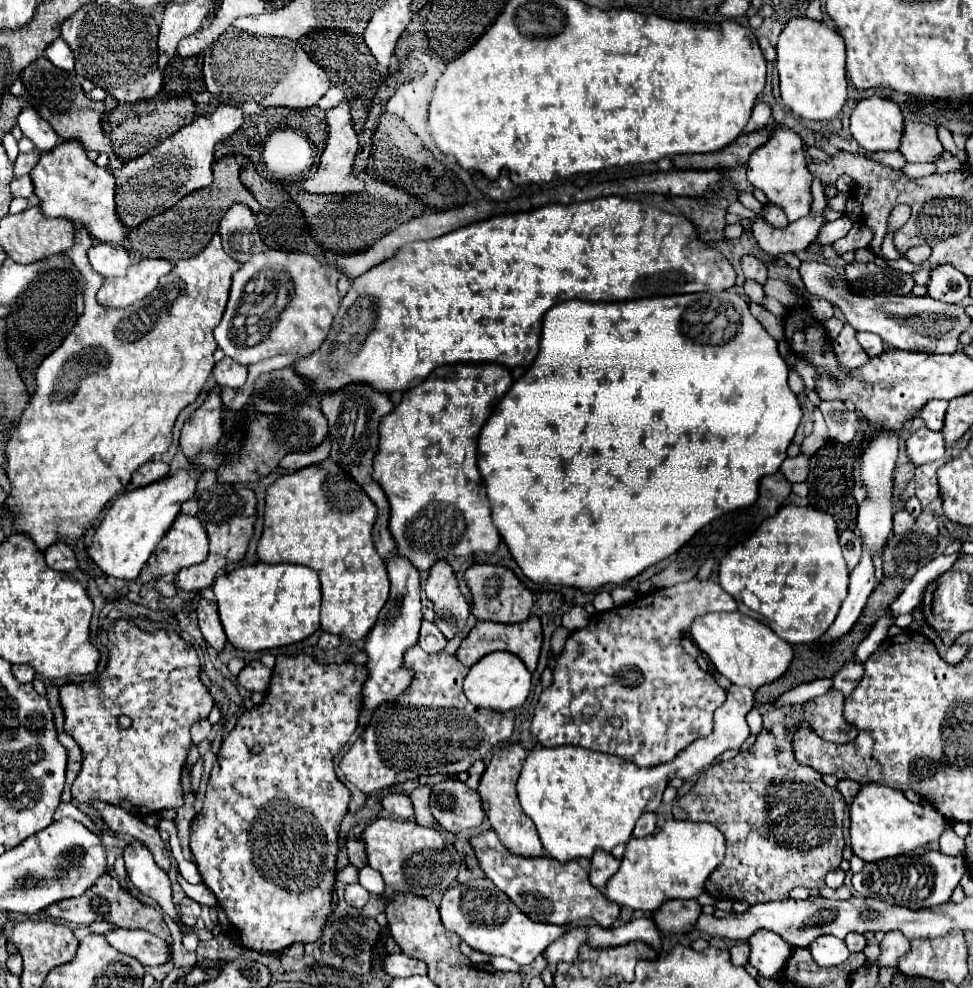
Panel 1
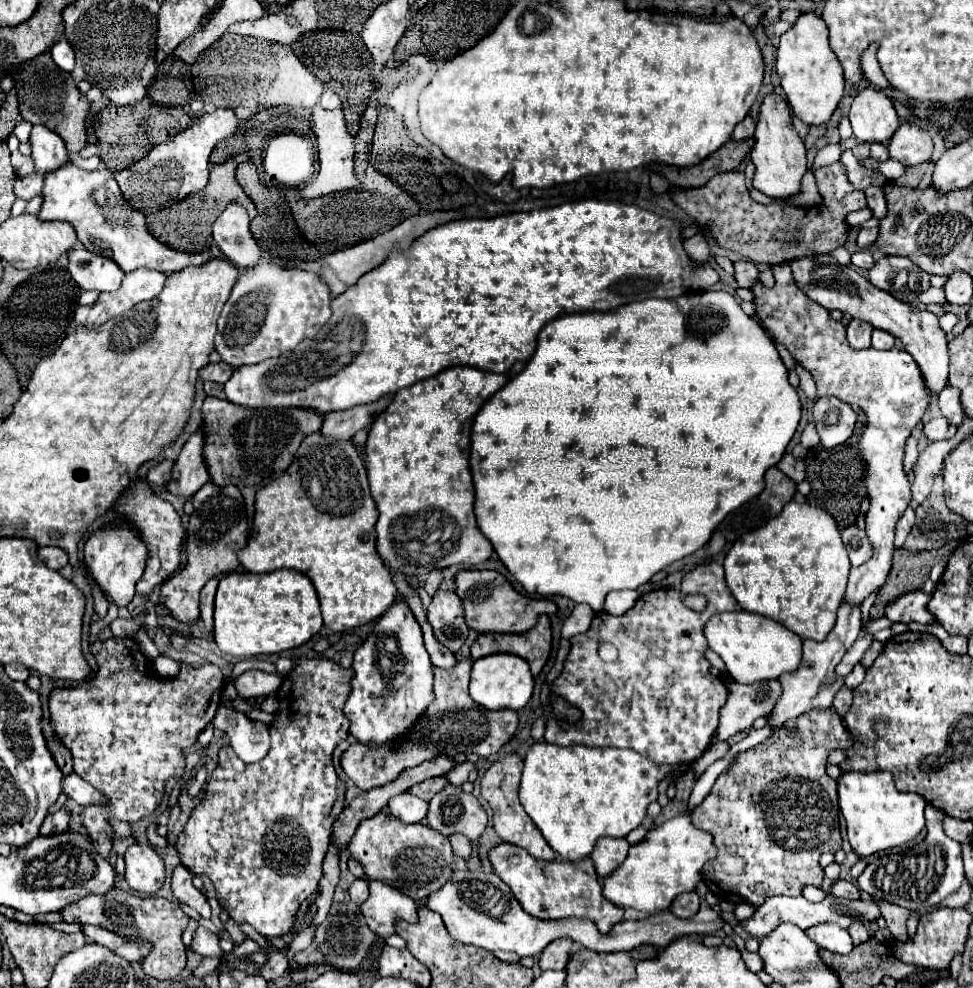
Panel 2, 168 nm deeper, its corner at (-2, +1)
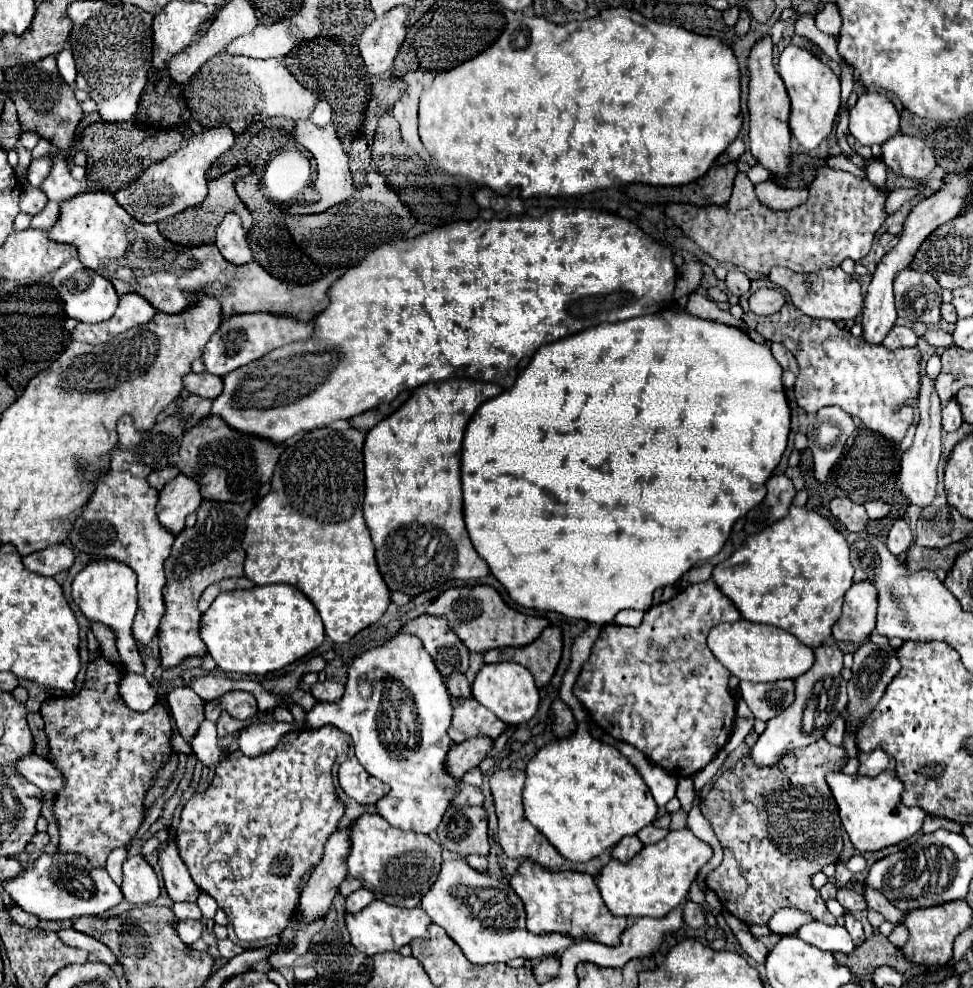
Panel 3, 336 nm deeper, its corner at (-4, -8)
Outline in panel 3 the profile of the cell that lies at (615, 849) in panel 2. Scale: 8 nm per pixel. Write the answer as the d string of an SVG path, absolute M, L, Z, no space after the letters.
M625 836L625 838L621 838L621 840L615 844L615 848L613 848L613 852L611 852L611 858L619 860L621 864L625 864L625 862L629 862L641 848L643 848L643 844L639 842L637 836Z

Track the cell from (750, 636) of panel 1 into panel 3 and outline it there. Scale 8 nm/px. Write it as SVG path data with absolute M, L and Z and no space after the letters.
M737 620L731 624L717 624L707 638L707 646L715 658L739 680L749 682L775 682L795 680L813 666L813 650L801 644L795 636L789 636L781 628Z

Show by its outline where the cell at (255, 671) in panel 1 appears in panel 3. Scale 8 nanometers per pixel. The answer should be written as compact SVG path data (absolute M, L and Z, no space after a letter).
M233 690L233 692L227 692L225 696L219 698L221 706L223 706L223 700L225 700L225 710L237 718L237 720L245 720L245 718L251 718L255 712L257 712L257 700L251 692L243 692L243 690Z

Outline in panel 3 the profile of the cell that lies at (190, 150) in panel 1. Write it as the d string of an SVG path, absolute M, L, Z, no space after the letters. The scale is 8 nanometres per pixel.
M229 126L209 128L203 130L187 140L185 146L179 148L179 152L171 154L169 158L151 164L143 176L139 176L133 184L127 188L117 190L115 198L117 202L139 222L159 222L163 218L169 218L177 212L183 212L189 206L195 206L205 200L207 196L207 170L211 164L227 152L235 142L235 134Z

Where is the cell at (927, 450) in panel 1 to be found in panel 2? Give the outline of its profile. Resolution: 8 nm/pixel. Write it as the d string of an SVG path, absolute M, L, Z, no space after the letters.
M945 417L939 419L931 419L929 423L925 423L925 435L929 441L941 441L941 439L951 439L955 435L955 425L947 423Z

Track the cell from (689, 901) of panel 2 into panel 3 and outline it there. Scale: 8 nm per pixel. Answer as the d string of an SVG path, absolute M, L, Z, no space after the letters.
M687 900L685 908L683 908L683 922L691 928L699 928L705 924L705 912L701 906L697 906L695 902Z

